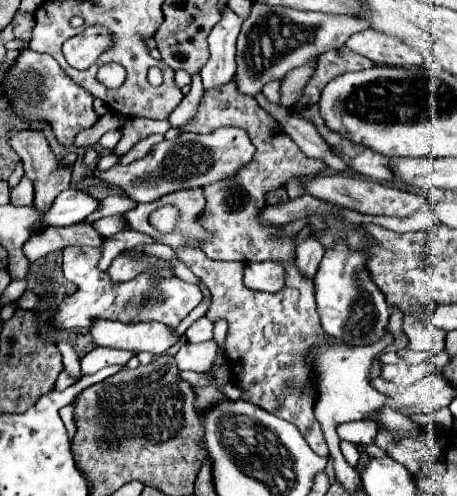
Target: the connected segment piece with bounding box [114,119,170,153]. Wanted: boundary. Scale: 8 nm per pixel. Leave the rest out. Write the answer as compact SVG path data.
M128 119L122 127L122 139L114 153L128 153L138 141L152 133L166 133L170 129L168 121L154 121L154 119Z

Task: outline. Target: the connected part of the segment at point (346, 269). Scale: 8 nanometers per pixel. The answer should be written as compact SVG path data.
M344 239L336 241L324 253L324 259L314 275L316 305L324 331L332 337L344 339L350 345L370 345L378 341L390 317L390 307L384 293L372 281L370 271L366 269L366 257L368 255L364 251L350 249Z

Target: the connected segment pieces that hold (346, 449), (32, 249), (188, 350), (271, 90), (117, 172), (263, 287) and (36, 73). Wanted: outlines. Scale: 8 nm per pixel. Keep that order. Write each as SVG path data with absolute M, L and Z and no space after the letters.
M342 441L340 449L342 449L342 453L344 453L348 465L350 465L352 469L356 469L356 465L358 465L358 461L360 461L360 453L358 453L356 445L352 445L352 443L348 443L348 441Z
M78 223L72 227L46 227L32 235L24 245L24 253L30 261L36 261L50 251L60 251L64 247L98 247L102 245L104 237L96 233L92 223Z
M186 341L180 351L174 355L178 369L188 369L196 373L204 373L214 363L214 357L218 353L218 345L214 341L206 343L190 343Z
M270 81L270 83L266 83L266 85L262 87L262 93L266 95L268 101L280 105L280 93L278 93L278 89L280 89L280 83L278 83L278 81Z
M220 127L206 135L196 133L180 133L178 139L154 145L146 157L136 159L128 165L116 165L108 171L100 171L96 167L88 169L88 177L96 177L108 185L120 187L130 199L138 203L152 203L160 197L174 193L178 189L194 189L204 187L208 183L216 183L224 177L232 177L242 165L246 165L254 155L254 145L250 143L244 129L238 127Z
M260 261L260 263L246 263L244 267L244 285L252 291L268 291L276 293L282 289L286 279L286 271L278 263Z
M24 49L14 67L8 71L4 87L16 115L24 119L46 119L52 125L56 139L66 147L74 143L74 137L82 129L90 129L98 121L98 115L92 109L94 97L86 93L86 89L70 81L70 77L66 77L58 61L50 55Z

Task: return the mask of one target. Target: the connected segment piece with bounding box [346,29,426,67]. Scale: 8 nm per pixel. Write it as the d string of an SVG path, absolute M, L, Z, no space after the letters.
M374 29L356 33L354 37L346 41L346 45L352 51L376 61L376 65L404 67L404 65L424 65L426 63L426 59L416 49L400 41L398 37L392 37L388 33L378 33Z

